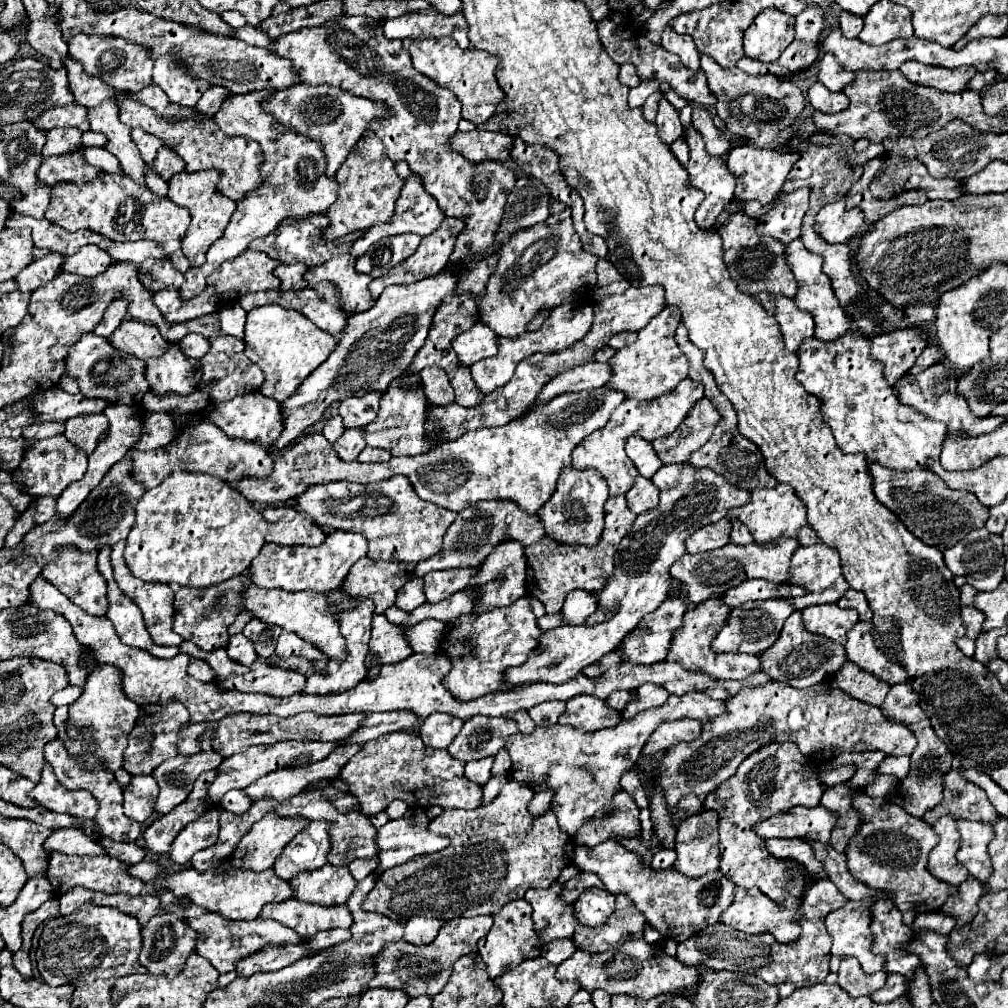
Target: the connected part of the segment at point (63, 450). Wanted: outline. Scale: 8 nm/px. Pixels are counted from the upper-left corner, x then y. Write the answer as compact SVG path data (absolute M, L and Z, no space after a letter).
M54 435L50 439L40 439L32 445L30 451L24 453L22 463L12 471L14 481L20 485L20 489L28 495L52 495L58 497L72 481L78 481L84 477L88 467L86 453L76 445L70 443L64 435Z

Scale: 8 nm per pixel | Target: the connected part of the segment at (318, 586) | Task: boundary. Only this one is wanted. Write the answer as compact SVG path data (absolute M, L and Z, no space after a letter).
M334 531L318 547L282 547L266 543L258 557L252 561L252 581L266 589L286 589L286 591L318 591L328 593L342 585L350 567L364 557L368 543L364 535Z

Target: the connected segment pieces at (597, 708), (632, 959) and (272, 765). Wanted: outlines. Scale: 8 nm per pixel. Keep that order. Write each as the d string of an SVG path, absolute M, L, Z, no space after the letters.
M578 695L566 703L566 713L558 719L560 725L572 725L574 729L598 731L614 727L622 721L620 713L606 705L606 701L590 695Z
M644 939L628 941L622 947L608 949L606 953L586 953L578 949L566 961L570 963L562 963L556 975L564 981L578 981L578 985L586 989L588 993L602 989L602 991L608 991L610 995L626 993L626 995L642 997L642 999L652 999L664 993L688 995L690 991L694 991L698 983L698 975L700 975L696 967L686 967L678 963L674 957L666 955L658 945L652 947Z
M282 741L282 743L274 743L274 745L254 745L254 747L246 747L246 751L232 755L230 759L224 759L218 765L218 775L216 779L210 783L208 787L208 795L204 799L206 805L218 805L224 797L224 793L228 793L230 789L246 789L250 783L254 783L256 779L268 775L270 771L276 771L280 767L296 767L296 765L306 765L310 761L320 761L326 759L326 755L330 755L330 751L334 751L334 747L340 743L306 743L306 741Z

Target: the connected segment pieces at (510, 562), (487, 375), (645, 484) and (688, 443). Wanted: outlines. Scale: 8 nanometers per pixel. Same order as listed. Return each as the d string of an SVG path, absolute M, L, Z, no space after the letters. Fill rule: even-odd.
M504 541L500 543L482 563L482 567L478 569L478 573L470 579L468 583L470 587L474 587L480 595L480 603L474 607L476 613L480 611L490 611L494 607L502 607L502 605L510 605L512 601L520 599L526 593L526 559L524 559L524 549L520 543L514 541ZM496 577L504 577L502 583L494 583Z
M572 303L572 305L562 305L562 307L554 307L550 319L546 319L546 323L538 329L538 331L532 331L532 333L524 333L520 337L514 337L514 339L506 339L506 337L500 337L498 339L498 353L494 357L488 357L488 359L482 359L478 363L474 363L474 367L470 367L470 373L472 373L472 379L476 383L476 387L482 391L482 393L490 393L502 385L506 385L510 381L510 377L514 375L514 369L516 365L534 355L534 353L558 353L558 351L564 351L566 347L574 345L576 341L580 341L592 327L592 317L594 317L594 311L588 303Z
M636 477L632 489L626 493L626 499L628 499L628 507L632 513L640 515L652 507L658 505L658 487L654 487L654 483L646 477Z
M702 397L674 433L652 441L654 451L662 463L684 463L690 453L710 439L718 421L720 413L714 409L710 399Z

